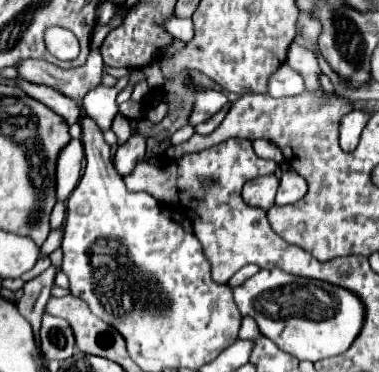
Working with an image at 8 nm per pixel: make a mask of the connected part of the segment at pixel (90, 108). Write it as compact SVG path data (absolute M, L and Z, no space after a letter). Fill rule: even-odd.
M133 67L128 68L128 74L118 79L117 84L113 87L107 85L99 85L95 91L89 91L83 105L87 111L87 115L91 119L95 119L95 123L105 131L111 127L111 121L113 121L113 115L119 111L117 109L116 97L119 92L124 89L130 79L132 73L137 69Z

